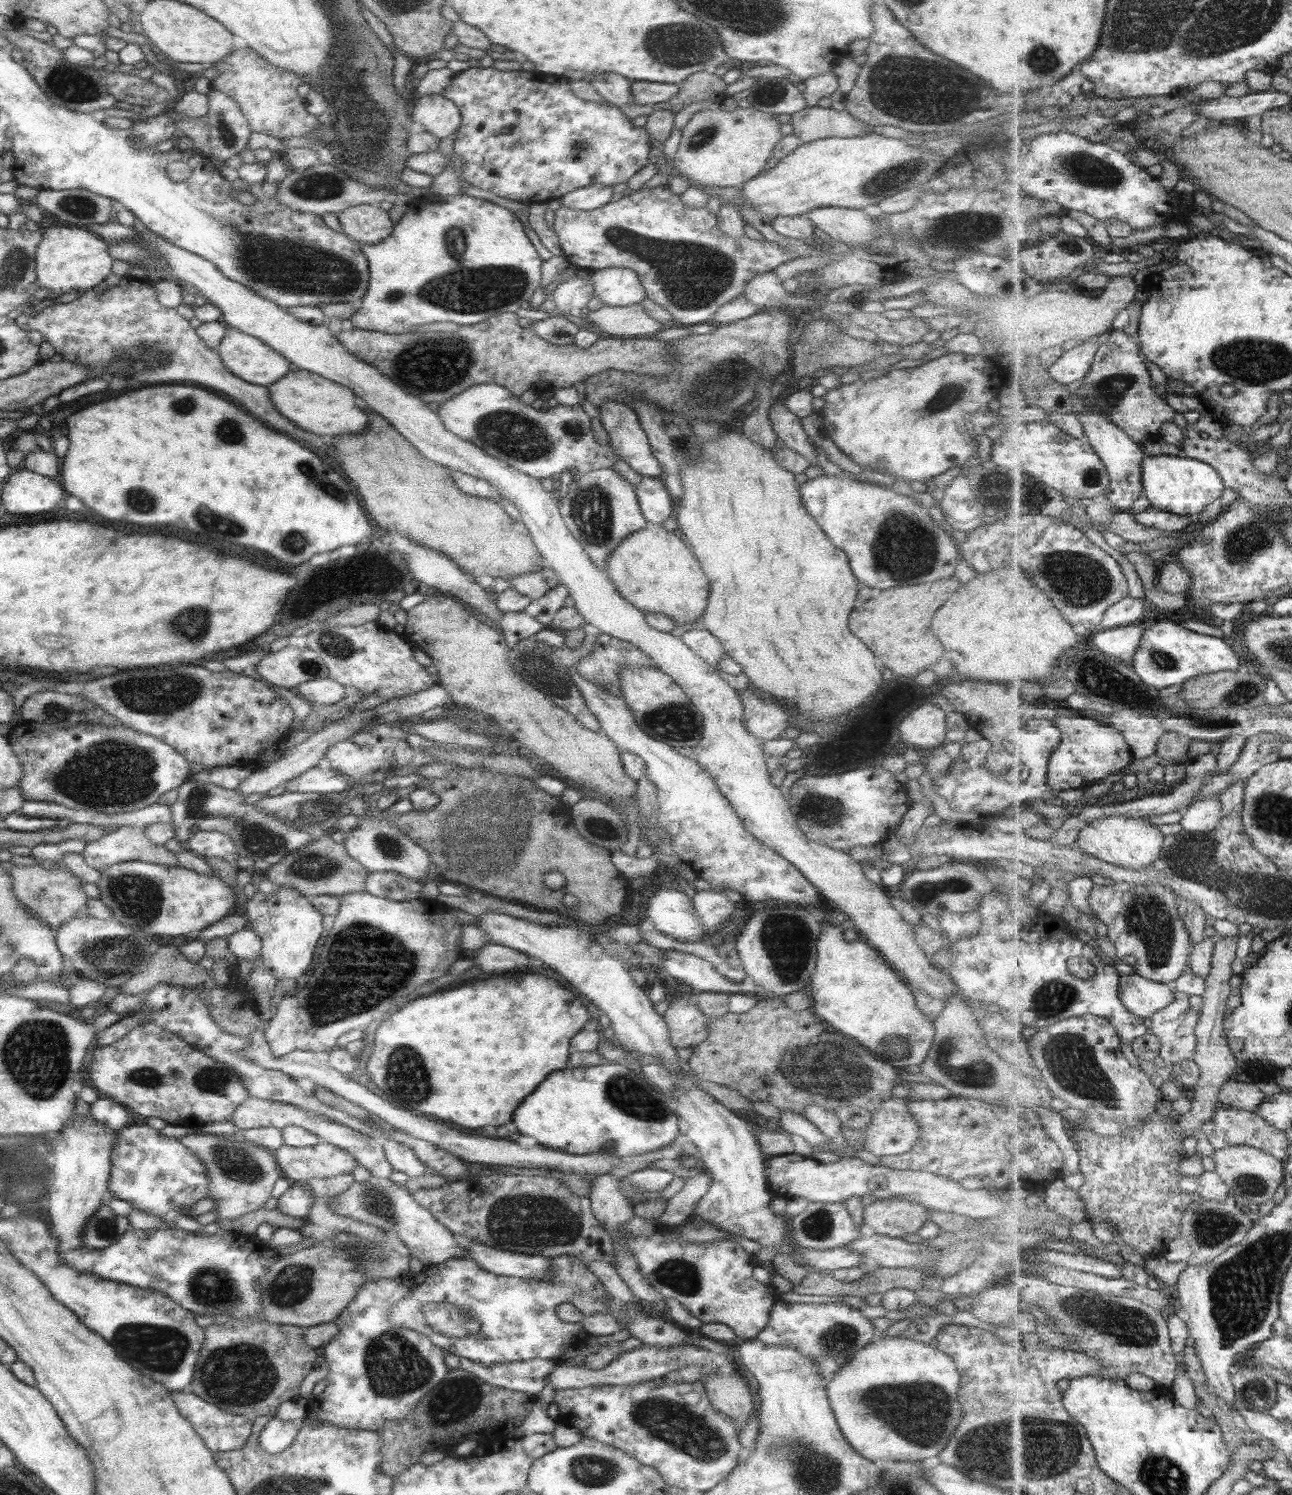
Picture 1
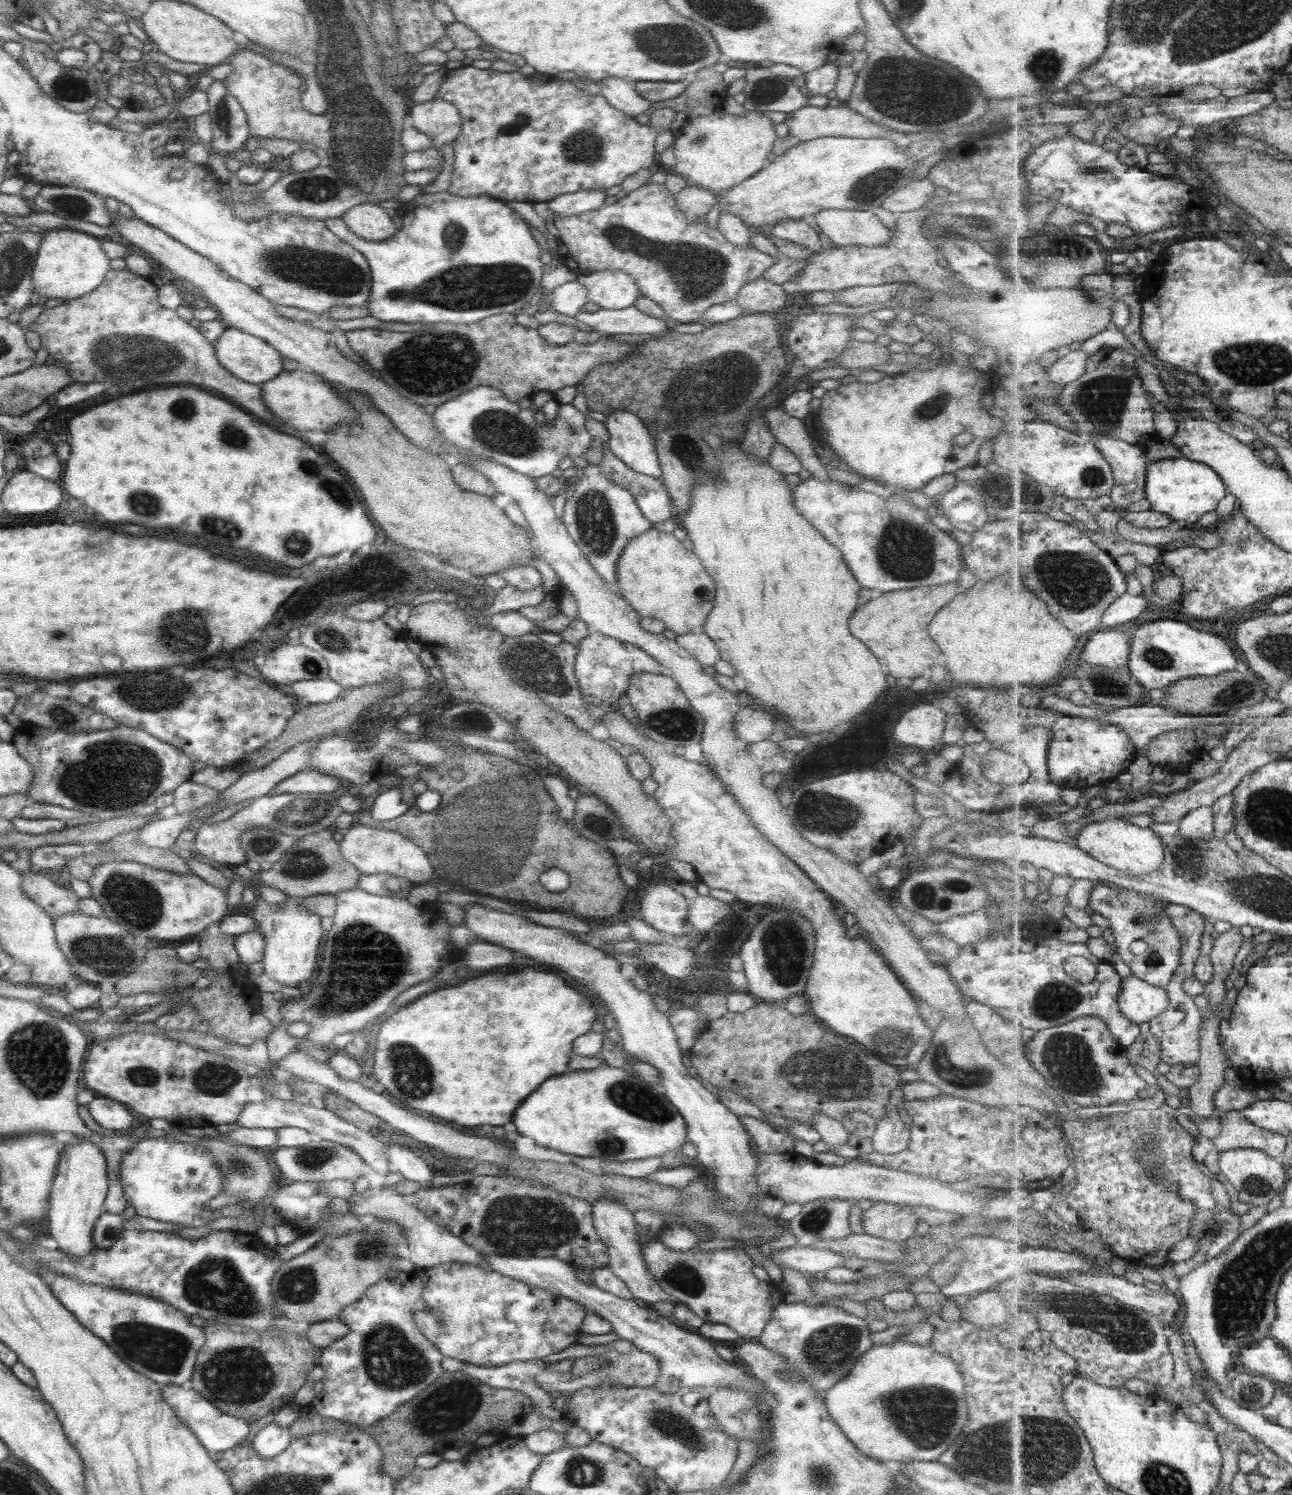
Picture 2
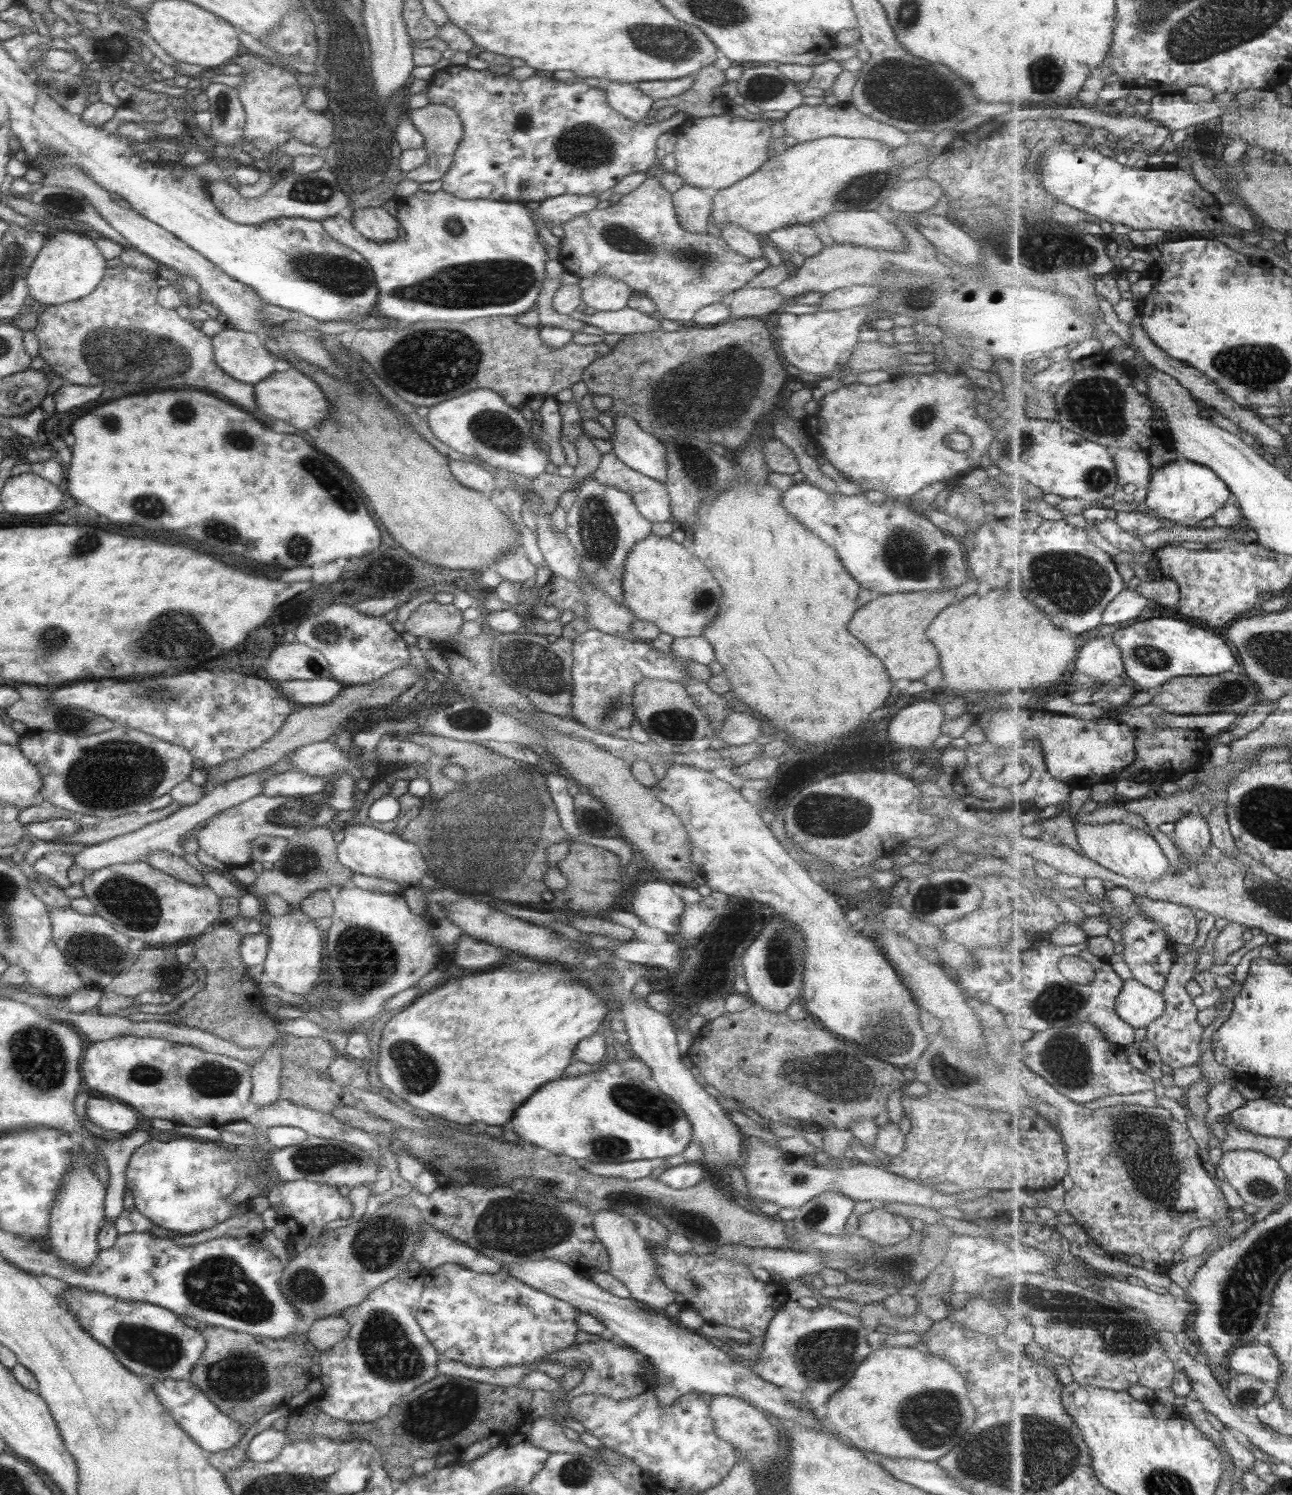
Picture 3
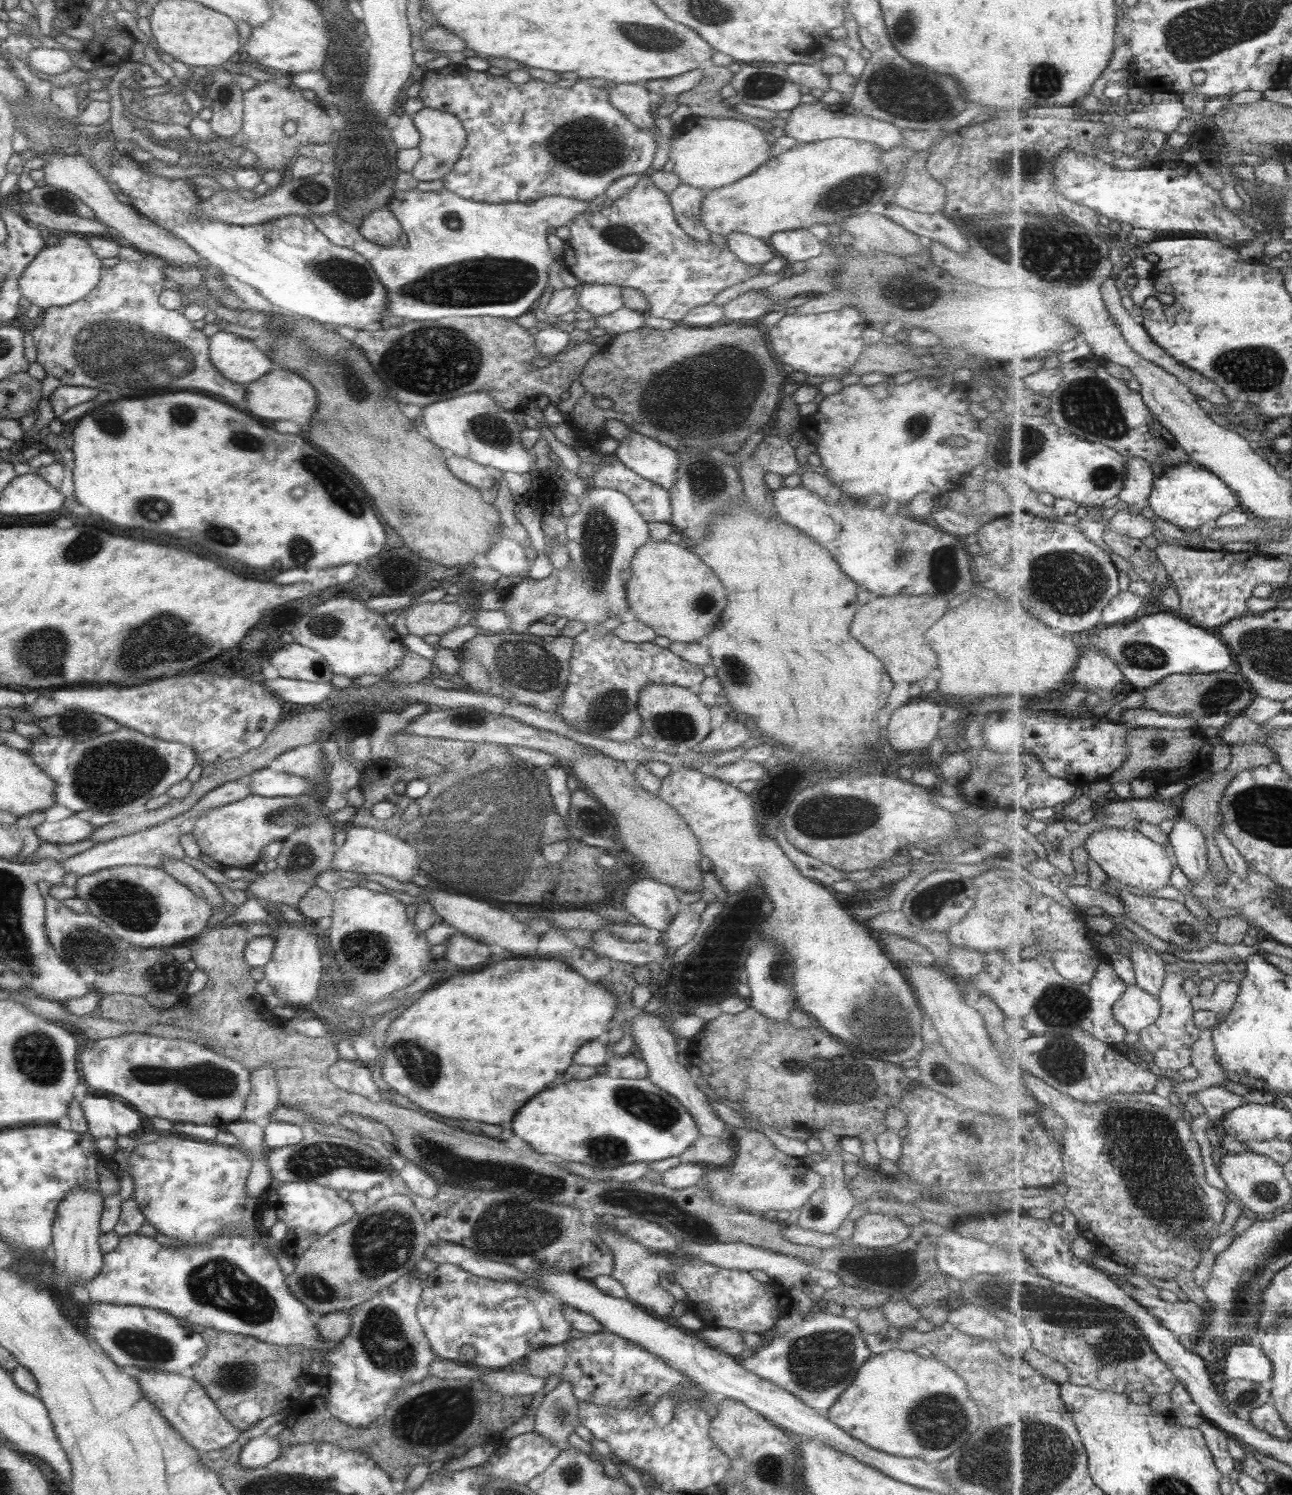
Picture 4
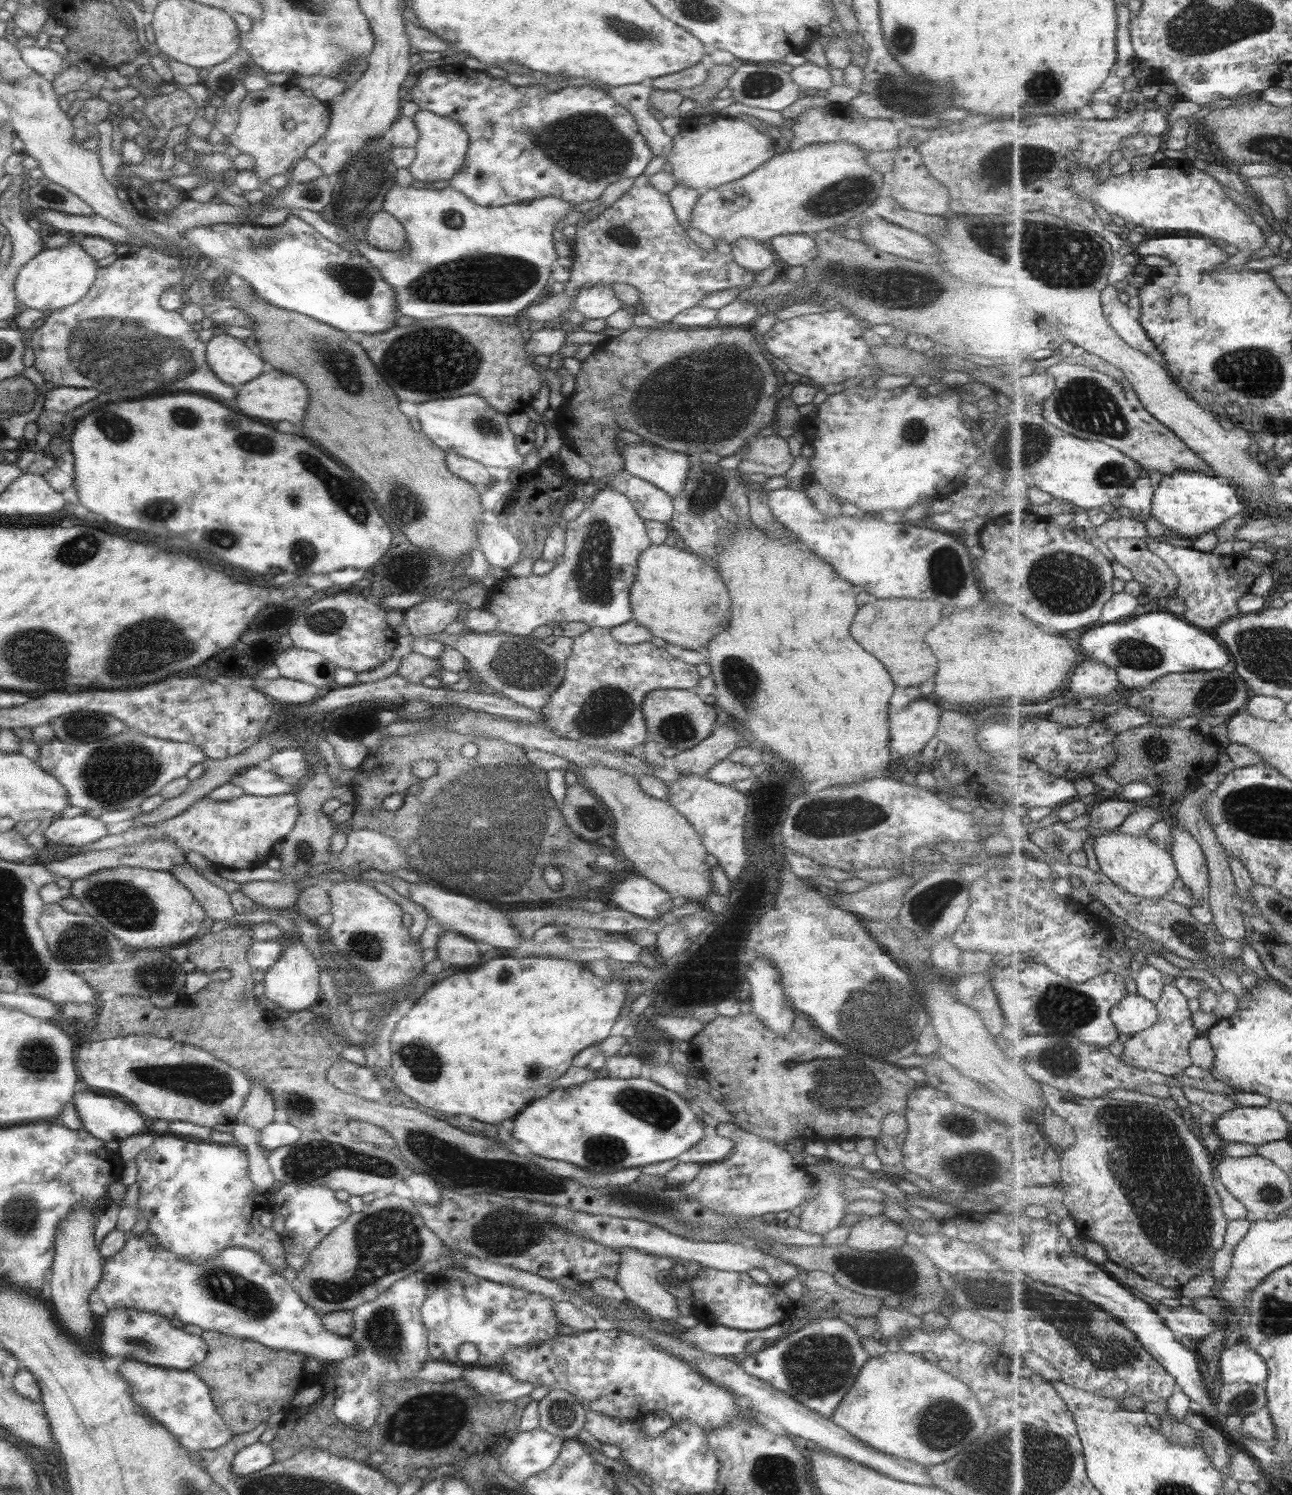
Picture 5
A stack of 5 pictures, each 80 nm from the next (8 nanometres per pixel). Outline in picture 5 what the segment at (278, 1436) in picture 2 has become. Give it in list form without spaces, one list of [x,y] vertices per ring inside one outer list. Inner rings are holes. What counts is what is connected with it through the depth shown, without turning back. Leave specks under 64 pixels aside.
[[[256,1441],[235,1453],[230,1460],[230,1471],[235,1476],[247,1476],[263,1470],[274,1461],[271,1447],[264,1442]]]

